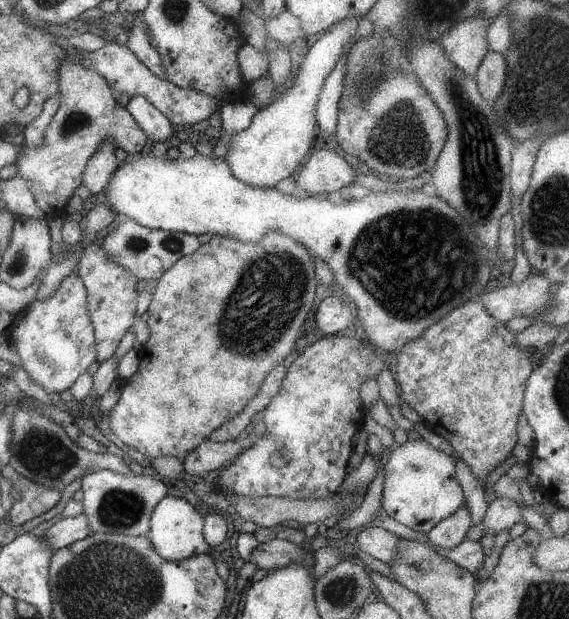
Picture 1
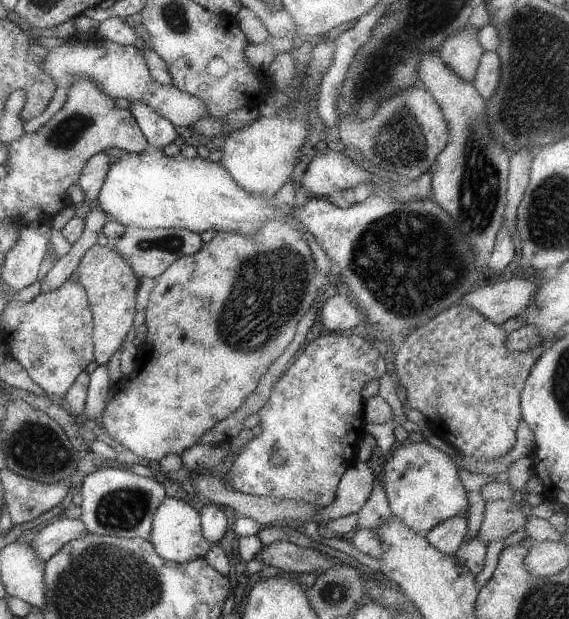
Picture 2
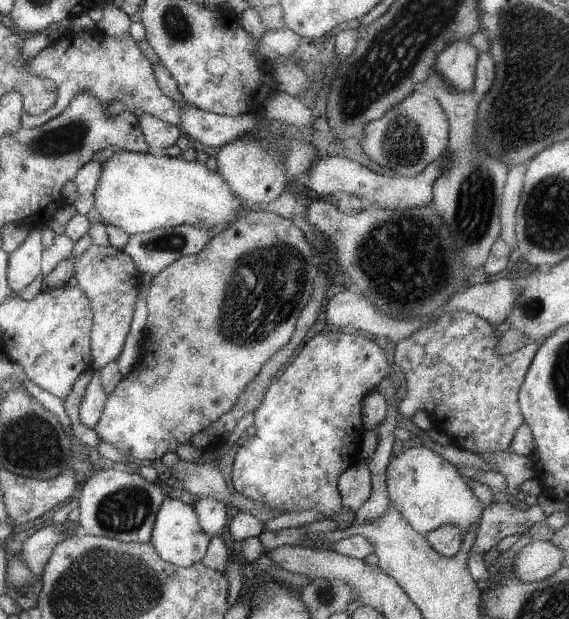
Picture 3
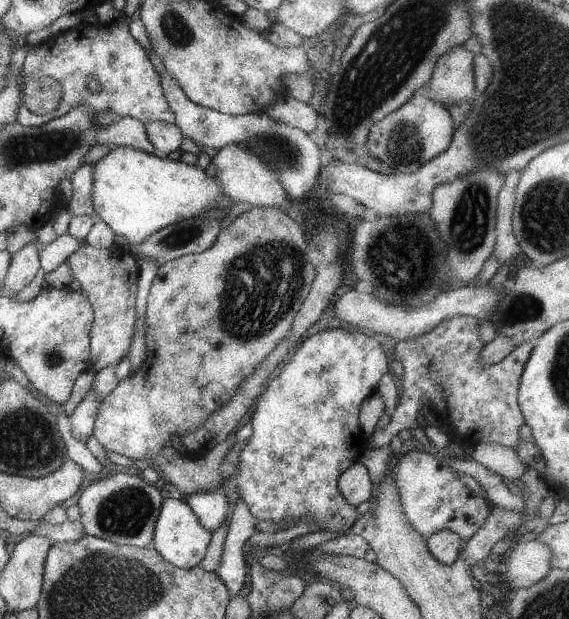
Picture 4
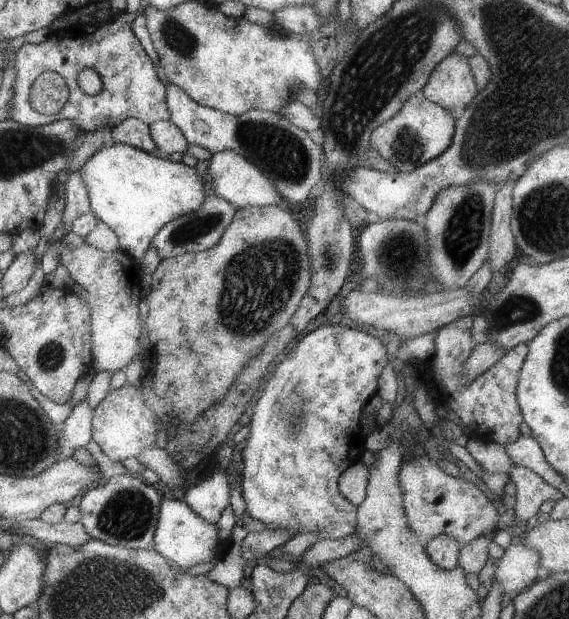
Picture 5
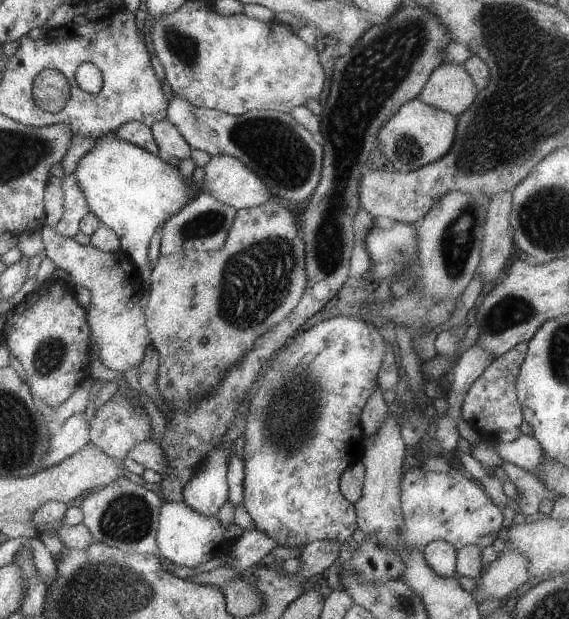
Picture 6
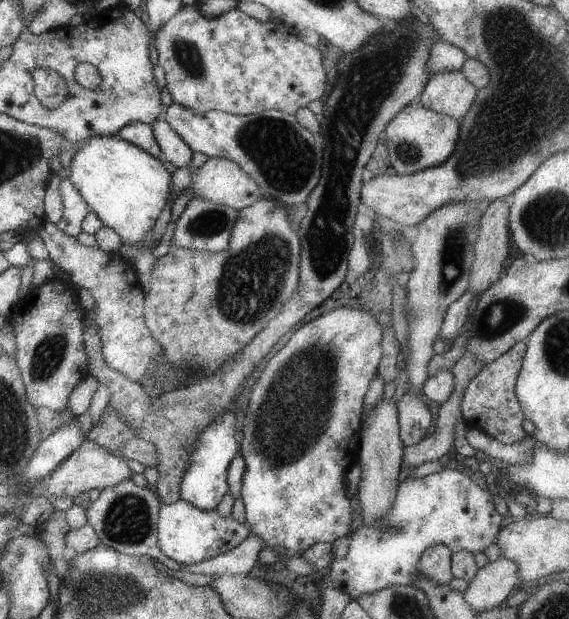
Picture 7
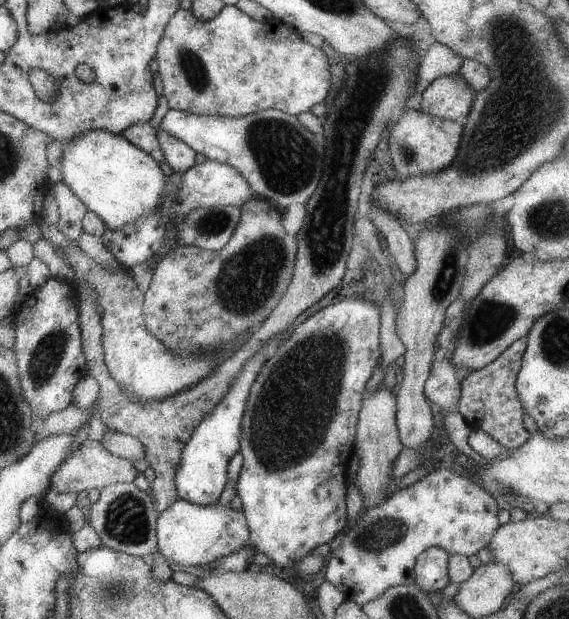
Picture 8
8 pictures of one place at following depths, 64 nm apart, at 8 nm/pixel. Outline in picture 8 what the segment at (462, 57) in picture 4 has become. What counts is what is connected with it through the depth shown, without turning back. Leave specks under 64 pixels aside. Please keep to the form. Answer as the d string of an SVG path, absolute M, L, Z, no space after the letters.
M459 75L437 77L421 92L419 112L453 122L462 121L470 110L475 93Z

